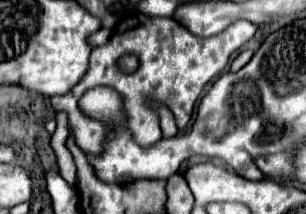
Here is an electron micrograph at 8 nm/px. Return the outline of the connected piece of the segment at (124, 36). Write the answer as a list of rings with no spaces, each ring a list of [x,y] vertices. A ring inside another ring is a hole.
[[[125,17],[117,23],[113,37],[103,45],[97,47],[91,53],[89,59],[89,73],[81,79],[81,83],[71,89],[67,95],[51,97],[51,105],[55,111],[67,111],[69,113],[69,127],[75,133],[75,143],[81,151],[89,155],[101,155],[103,143],[107,137],[107,127],[101,121],[89,119],[79,107],[79,99],[93,87],[111,87],[115,89],[123,99],[123,109],[127,115],[125,127],[131,131],[133,139],[141,147],[151,147],[161,139],[159,131],[159,119],[157,113],[149,107],[145,107],[145,99],[153,97],[157,101],[163,101],[175,115],[179,131],[185,131],[193,107],[197,99],[201,97],[203,89],[217,79],[217,75],[227,67],[231,53],[241,49],[253,35],[257,27],[249,21],[235,21],[225,31],[221,31],[215,37],[201,39],[189,33],[179,21],[167,19],[167,17]],[[123,55],[135,55],[139,61],[139,67],[133,73],[125,73],[117,69],[117,61]]]

